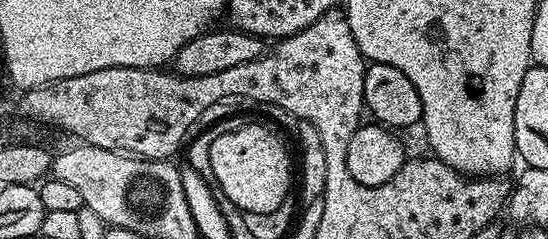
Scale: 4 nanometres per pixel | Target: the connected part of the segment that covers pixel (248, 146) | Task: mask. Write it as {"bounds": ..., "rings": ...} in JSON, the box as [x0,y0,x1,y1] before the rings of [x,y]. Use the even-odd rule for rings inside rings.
{"bounds":[210,124,291,212],"rings":[[[242,124],[239,128],[219,131],[218,137],[210,141],[210,170],[213,183],[225,199],[237,208],[249,212],[271,212],[291,195],[290,193],[290,156],[282,145],[282,140],[270,128],[262,124]]]}

